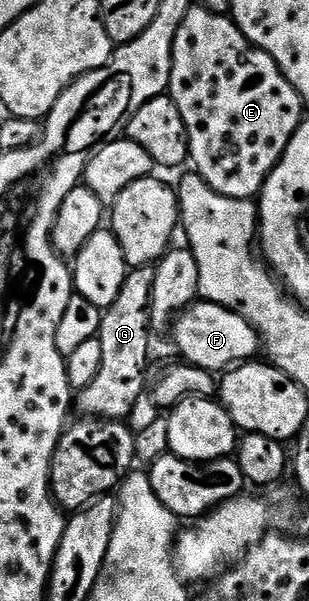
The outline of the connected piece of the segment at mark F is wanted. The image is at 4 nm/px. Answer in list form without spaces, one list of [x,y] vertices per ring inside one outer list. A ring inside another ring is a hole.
[[[196,302],[183,309],[173,321],[175,344],[186,363],[204,368],[212,374],[222,373],[232,366],[245,364],[260,355],[259,335],[249,321],[241,314],[233,314],[233,310],[225,310],[225,306],[217,306],[206,302]]]

